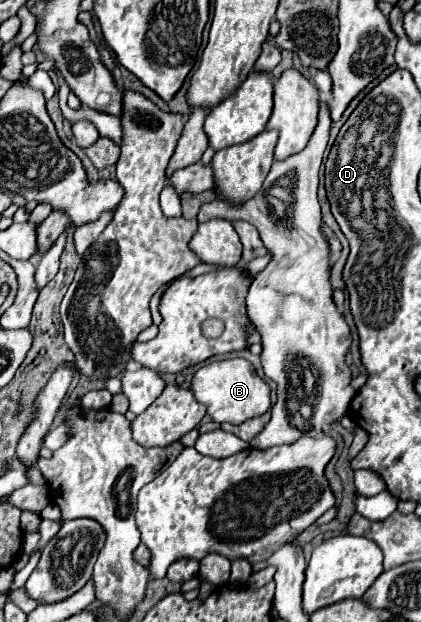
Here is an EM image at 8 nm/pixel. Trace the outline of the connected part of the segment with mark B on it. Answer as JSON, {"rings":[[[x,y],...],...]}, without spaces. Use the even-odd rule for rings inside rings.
{"rings":[[[230,358],[202,366],[192,378],[192,392],[198,402],[208,406],[208,416],[218,424],[242,424],[248,418],[268,412],[272,406],[270,386],[256,374],[254,366],[244,358]]]}

